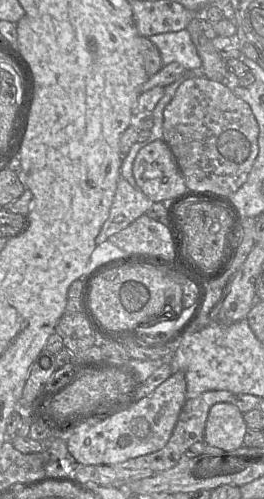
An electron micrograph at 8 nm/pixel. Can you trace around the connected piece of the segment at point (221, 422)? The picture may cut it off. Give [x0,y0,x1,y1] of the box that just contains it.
[204,403,248,452]

